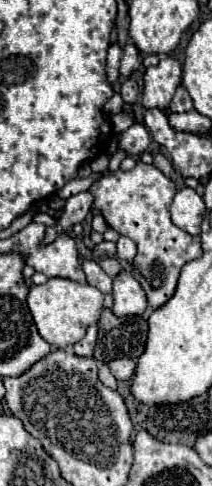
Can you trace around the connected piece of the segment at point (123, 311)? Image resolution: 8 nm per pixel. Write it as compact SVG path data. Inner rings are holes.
M127 272L113 278L113 300L115 316L143 316L147 310L147 298L141 284Z

